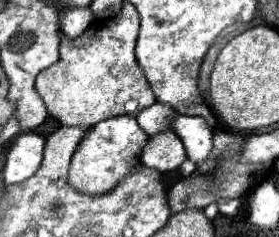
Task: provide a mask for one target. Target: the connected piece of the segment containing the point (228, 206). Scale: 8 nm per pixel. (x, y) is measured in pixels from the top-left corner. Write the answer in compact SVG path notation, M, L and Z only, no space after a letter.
M218 199L216 205L218 205L218 211L220 211L222 215L232 217L232 215L236 215L236 213L240 211L242 201L240 201L240 199L228 199L228 201L226 201L226 199Z

